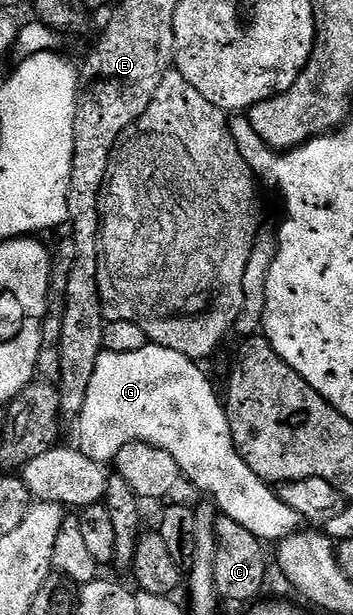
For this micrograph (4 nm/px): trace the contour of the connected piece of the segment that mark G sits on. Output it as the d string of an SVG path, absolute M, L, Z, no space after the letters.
M153 344L136 352L103 350L96 360L96 372L92 372L92 384L88 384L88 400L84 400L84 408L76 419L77 445L82 453L103 464L113 463L124 444L143 442L164 448L164 452L176 460L183 479L187 483L190 481L200 493L207 494L211 498L207 499L213 503L221 517L236 520L236 524L248 528L252 536L261 538L266 544L277 544L297 534L304 526L301 516L288 508L288 504L284 504L281 493L276 492L271 483L256 476L256 472L244 464L234 443L223 399L219 391L218 394L214 391L213 384L198 366L201 365L195 359L180 352L172 352L172 348Z

